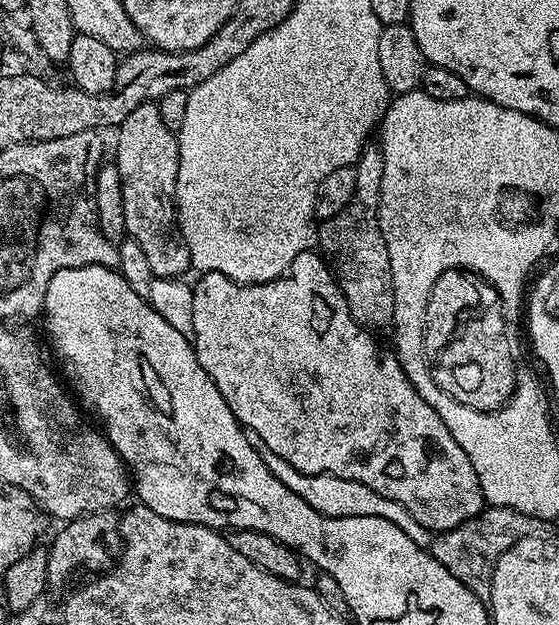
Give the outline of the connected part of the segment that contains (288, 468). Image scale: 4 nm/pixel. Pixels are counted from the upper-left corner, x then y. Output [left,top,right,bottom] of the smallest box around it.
[246,429,424,542]

